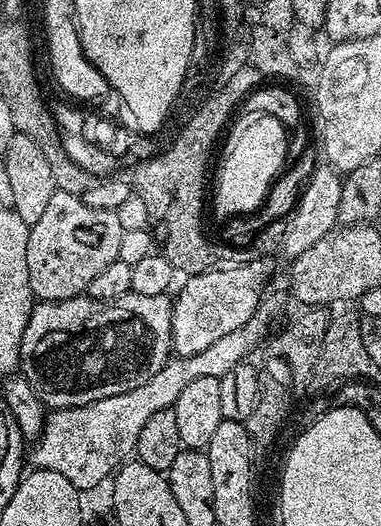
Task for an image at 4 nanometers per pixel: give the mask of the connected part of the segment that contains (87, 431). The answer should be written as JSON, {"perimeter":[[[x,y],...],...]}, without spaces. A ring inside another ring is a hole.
{"perimeter":[[[264,299],[256,307],[249,323],[237,327],[237,331],[229,331],[229,335],[224,335],[221,339],[216,339],[200,354],[172,356],[167,365],[161,367],[157,375],[145,379],[141,387],[133,387],[133,391],[125,391],[125,395],[109,395],[109,399],[97,399],[81,407],[48,412],[47,419],[43,422],[43,433],[34,442],[35,450],[32,453],[30,450],[30,464],[37,469],[48,469],[57,471],[57,475],[65,475],[65,479],[69,479],[69,483],[73,483],[73,487],[80,491],[97,488],[134,454],[137,435],[141,435],[145,422],[152,415],[172,408],[177,395],[181,395],[181,391],[185,391],[185,387],[193,383],[193,379],[221,378],[225,371],[244,364],[250,358],[247,356],[259,344],[262,346],[268,340],[272,332],[271,320],[278,313],[278,307],[270,299]]]}

